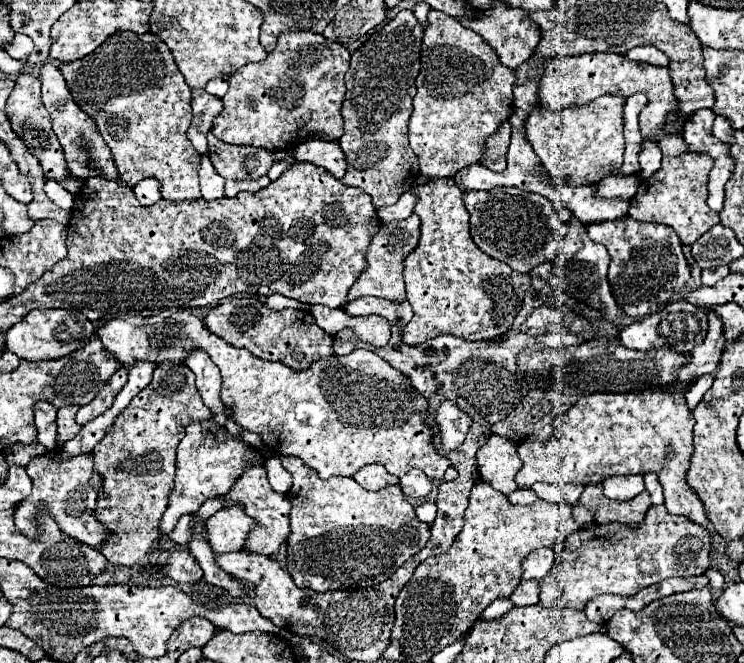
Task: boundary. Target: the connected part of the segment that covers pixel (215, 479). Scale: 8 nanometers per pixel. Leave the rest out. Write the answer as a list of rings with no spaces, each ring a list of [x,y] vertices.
[[[213,421],[191,423],[187,427],[187,435],[181,439],[177,447],[175,487],[169,495],[169,505],[161,519],[161,531],[169,535],[181,515],[195,513],[205,499],[225,495],[233,487],[237,475],[241,475],[245,463],[253,463],[253,461],[265,461],[263,453],[245,445],[241,439],[229,437],[225,433],[225,427],[217,427],[217,423]]]

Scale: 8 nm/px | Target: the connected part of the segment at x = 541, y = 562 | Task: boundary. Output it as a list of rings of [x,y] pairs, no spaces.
[[[553,547],[547,549],[537,549],[533,553],[529,553],[523,563],[521,563],[521,581],[529,581],[529,579],[543,579],[543,575],[551,569],[553,561],[555,561],[555,551]]]

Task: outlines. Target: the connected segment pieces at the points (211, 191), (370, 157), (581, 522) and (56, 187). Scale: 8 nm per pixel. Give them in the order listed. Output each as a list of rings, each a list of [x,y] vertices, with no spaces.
[[[203,155],[203,159],[201,159],[199,181],[201,181],[201,193],[203,193],[203,197],[207,201],[223,197],[225,179],[215,171],[215,167],[213,167],[213,163],[211,163],[211,159],[207,155]]]
[[[399,11],[351,55],[351,67],[345,75],[345,133],[339,145],[347,159],[347,173],[341,183],[365,191],[373,199],[375,209],[393,205],[415,185],[419,175],[417,155],[407,141],[407,121],[413,111],[411,101],[419,73],[421,43],[423,27],[415,21],[413,11]]]
[[[573,505],[573,519],[577,521],[579,527],[587,527],[589,523],[595,523],[593,515],[589,515],[589,511],[585,511],[585,507],[575,507],[575,505]]]
[[[47,181],[45,187],[47,187],[47,197],[49,197],[55,205],[59,205],[61,209],[71,209],[71,205],[73,205],[73,195],[71,195],[69,191],[65,191],[57,181]]]

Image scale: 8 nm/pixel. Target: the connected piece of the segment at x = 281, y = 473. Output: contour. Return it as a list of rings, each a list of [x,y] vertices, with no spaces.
[[[270,457],[265,463],[265,469],[267,469],[267,477],[269,477],[269,483],[271,487],[277,491],[277,493],[287,493],[289,487],[291,487],[291,479],[289,479],[289,473],[283,469],[278,457]]]

